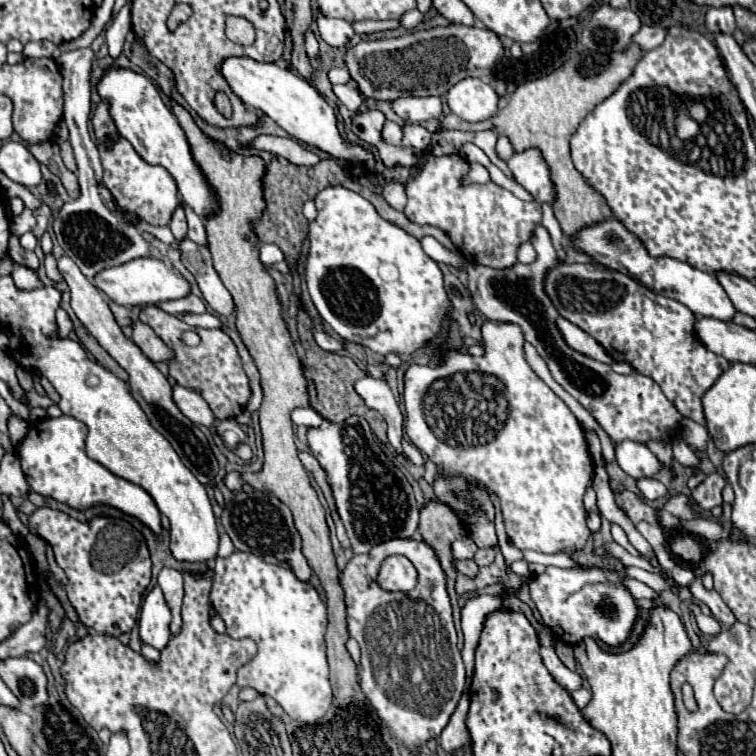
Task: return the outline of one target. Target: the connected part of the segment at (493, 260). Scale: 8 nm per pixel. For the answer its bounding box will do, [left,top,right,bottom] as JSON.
[382,155,542,269]

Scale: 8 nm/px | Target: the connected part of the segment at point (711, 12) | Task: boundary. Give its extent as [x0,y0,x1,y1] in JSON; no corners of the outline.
[704,7,736,35]

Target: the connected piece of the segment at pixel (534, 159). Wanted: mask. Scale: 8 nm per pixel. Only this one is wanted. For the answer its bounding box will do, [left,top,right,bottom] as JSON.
[506,149,554,203]

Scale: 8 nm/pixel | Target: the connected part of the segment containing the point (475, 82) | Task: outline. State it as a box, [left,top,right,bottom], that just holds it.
[446,77,498,123]

